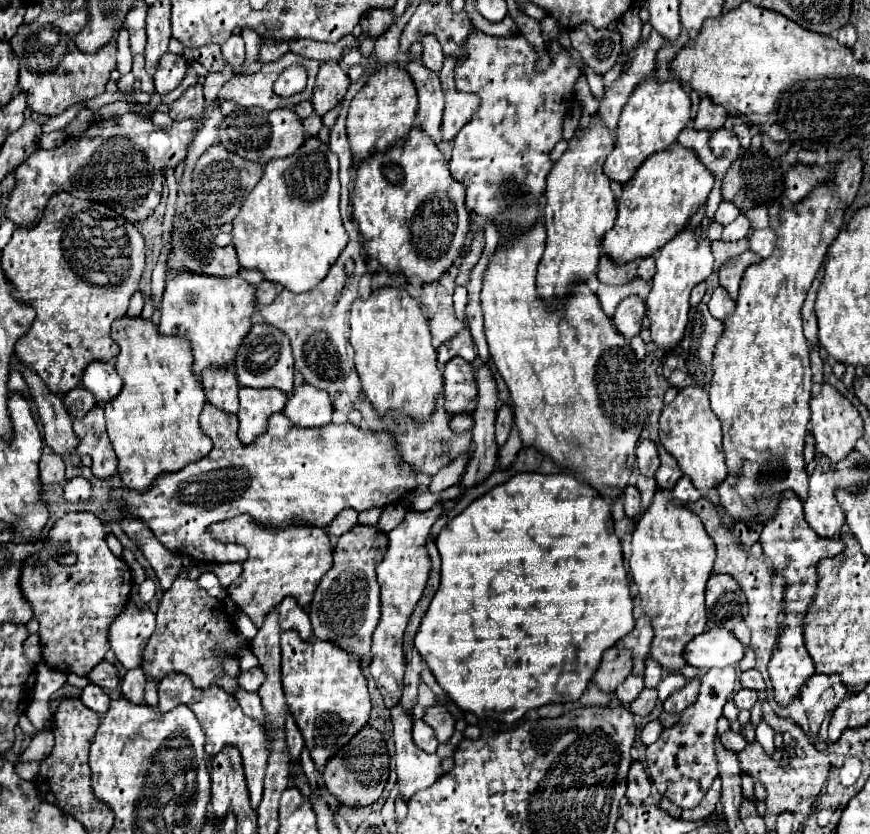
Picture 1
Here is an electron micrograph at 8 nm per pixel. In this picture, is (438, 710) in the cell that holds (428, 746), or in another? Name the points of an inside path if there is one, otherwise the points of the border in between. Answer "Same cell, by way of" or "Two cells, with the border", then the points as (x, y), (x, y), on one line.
Two cells, with the border (422, 718), (434, 730), (437, 740), (440, 743)

